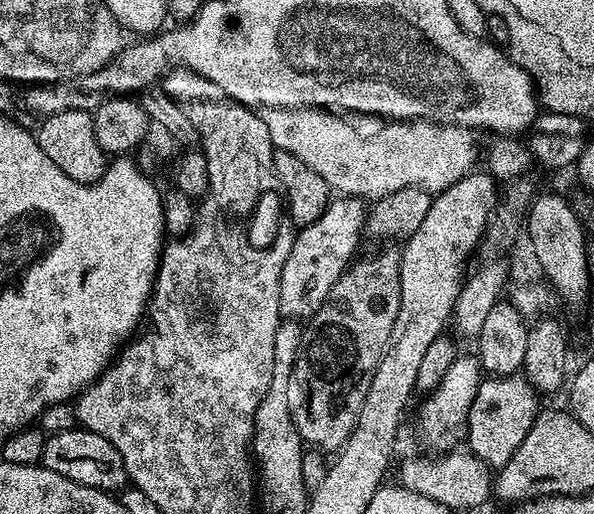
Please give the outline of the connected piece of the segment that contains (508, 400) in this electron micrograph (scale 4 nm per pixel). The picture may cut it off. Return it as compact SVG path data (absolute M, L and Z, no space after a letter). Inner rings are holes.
M513 375L510 377L485 376L476 388L474 403L470 403L468 431L466 434L467 452L473 453L479 461L485 461L489 467L499 467L512 458L514 451L526 439L534 419L542 408L541 398L527 377Z

